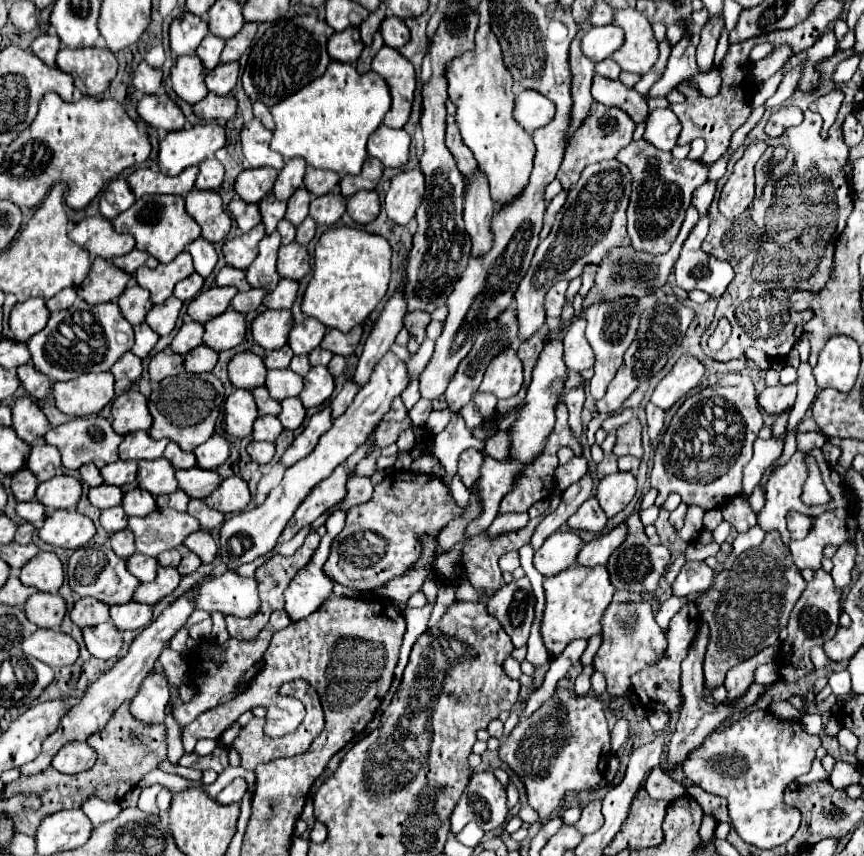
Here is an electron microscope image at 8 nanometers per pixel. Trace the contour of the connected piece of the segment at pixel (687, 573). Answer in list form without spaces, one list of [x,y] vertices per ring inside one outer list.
[[[687,561],[673,583],[673,595],[689,597],[691,593],[707,591],[713,585],[715,571],[703,561]]]

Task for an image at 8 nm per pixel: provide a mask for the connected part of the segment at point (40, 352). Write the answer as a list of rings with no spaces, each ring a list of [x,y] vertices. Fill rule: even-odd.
[[[77,299],[75,307],[67,311],[53,313],[47,327],[33,335],[27,343],[33,365],[45,373],[51,381],[77,379],[83,373],[103,373],[109,371],[135,343],[135,333],[131,323],[123,317],[119,305],[113,301],[109,305],[89,305]]]

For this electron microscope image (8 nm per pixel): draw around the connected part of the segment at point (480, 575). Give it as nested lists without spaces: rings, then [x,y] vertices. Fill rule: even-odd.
[[[531,519],[527,527],[501,535],[493,541],[487,539],[486,531],[478,536],[465,540],[461,565],[469,577],[469,581],[475,587],[485,589],[485,595],[493,595],[497,589],[501,589],[501,569],[499,569],[499,557],[517,551],[523,545],[529,543],[535,527],[539,525],[539,519]]]

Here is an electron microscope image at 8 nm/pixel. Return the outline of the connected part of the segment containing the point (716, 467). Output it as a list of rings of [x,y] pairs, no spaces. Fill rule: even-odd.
[[[731,373],[711,387],[691,393],[671,419],[663,441],[655,449],[655,465],[651,471],[651,487],[657,489],[655,505],[661,507],[667,495],[677,491],[685,505],[711,511],[743,495],[741,469],[751,461],[751,445],[761,427],[763,415],[749,375]]]

